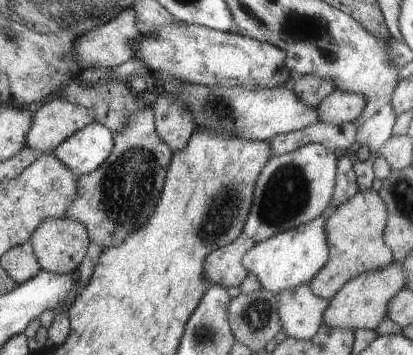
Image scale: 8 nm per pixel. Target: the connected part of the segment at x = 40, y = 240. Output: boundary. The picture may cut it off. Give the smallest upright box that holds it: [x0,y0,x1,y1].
[30,216,89,275]

